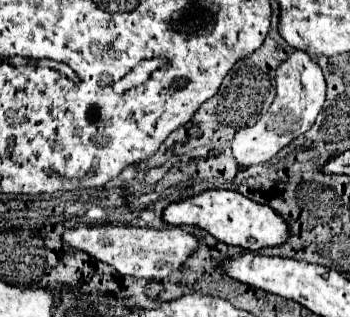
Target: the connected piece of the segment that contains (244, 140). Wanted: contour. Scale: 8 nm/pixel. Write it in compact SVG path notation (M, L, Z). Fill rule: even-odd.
M296 50L275 70L276 95L270 110L262 120L258 120L254 126L244 126L236 134L238 138L232 140L232 152L234 158L242 166L268 162L280 148L290 144L294 138L304 134L312 128L318 112L322 110L324 98L326 98L326 82L322 76L322 70L301 50Z

